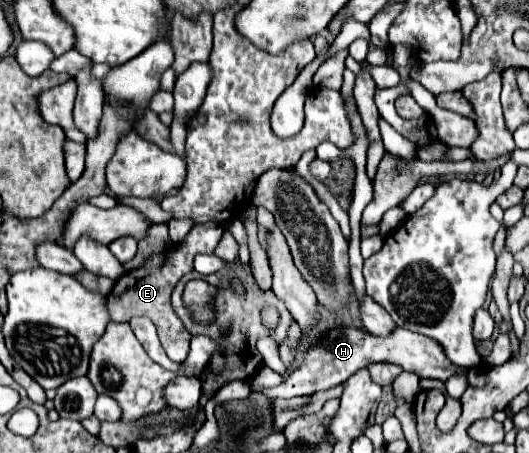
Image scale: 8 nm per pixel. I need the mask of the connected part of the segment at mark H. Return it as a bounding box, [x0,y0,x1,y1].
[264,328,468,398]

